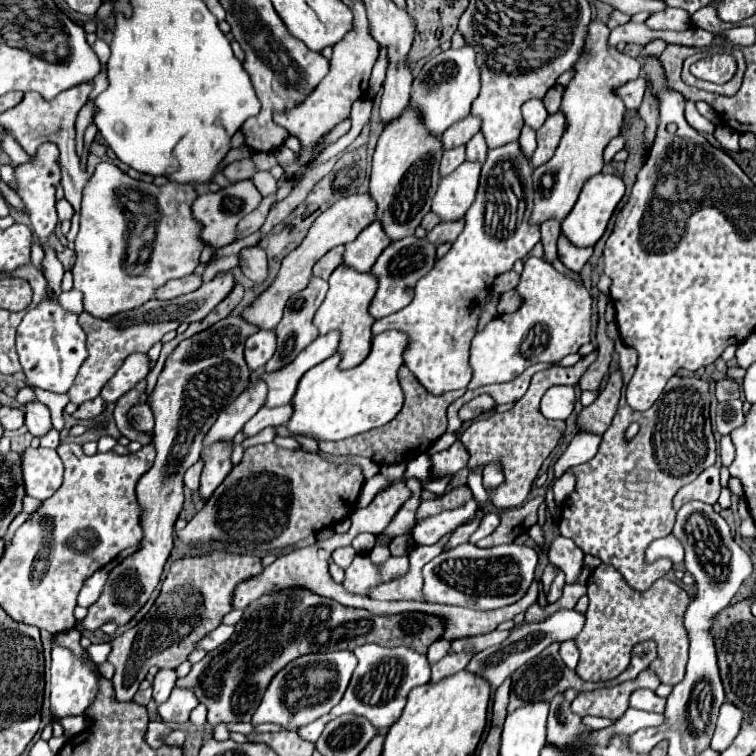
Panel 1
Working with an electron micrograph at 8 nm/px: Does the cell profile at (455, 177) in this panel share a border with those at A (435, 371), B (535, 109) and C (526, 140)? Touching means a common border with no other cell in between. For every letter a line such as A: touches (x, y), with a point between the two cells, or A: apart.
A: touches (476, 191)
B: apart
C: apart

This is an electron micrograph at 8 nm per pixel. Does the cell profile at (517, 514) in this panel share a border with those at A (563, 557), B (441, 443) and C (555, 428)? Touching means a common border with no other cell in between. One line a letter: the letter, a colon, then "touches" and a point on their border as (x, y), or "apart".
A: apart
B: apart
C: touches (514, 505)

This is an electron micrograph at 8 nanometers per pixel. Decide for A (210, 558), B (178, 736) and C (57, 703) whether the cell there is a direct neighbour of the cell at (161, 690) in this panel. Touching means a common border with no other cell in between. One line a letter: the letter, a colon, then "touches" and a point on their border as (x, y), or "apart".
A: touches (168, 667)
B: apart
C: apart

